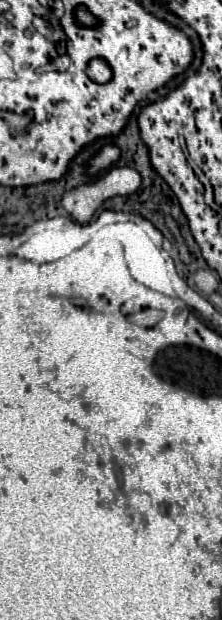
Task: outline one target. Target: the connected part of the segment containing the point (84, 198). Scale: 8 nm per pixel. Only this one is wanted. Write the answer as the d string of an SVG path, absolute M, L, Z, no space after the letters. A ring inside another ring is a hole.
M111 168L93 184L83 184L63 196L63 208L77 222L85 224L93 218L95 210L113 196L130 196L140 188L142 178L132 168Z

